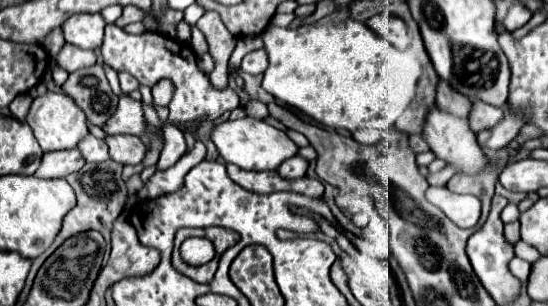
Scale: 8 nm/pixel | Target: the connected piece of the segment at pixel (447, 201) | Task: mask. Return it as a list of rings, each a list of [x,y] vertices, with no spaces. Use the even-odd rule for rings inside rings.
[[[429,187],[427,201],[437,205],[459,227],[475,227],[479,221],[481,205],[473,195],[455,195],[447,187]]]

